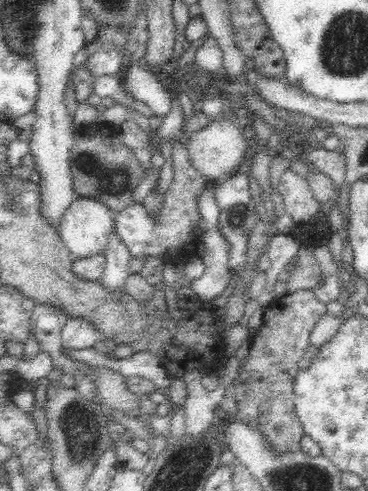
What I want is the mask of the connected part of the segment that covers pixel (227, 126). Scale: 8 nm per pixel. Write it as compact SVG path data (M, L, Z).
M223 118L211 121L204 129L194 132L186 148L192 165L212 184L216 179L229 172L234 173L243 162L243 155L249 146L247 136L235 119Z

